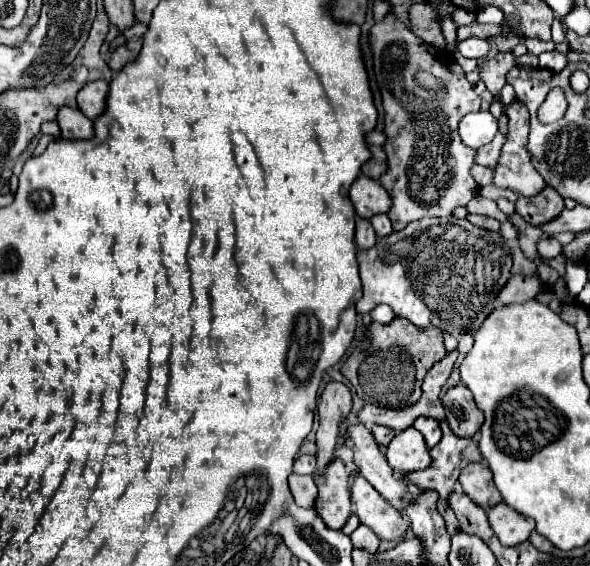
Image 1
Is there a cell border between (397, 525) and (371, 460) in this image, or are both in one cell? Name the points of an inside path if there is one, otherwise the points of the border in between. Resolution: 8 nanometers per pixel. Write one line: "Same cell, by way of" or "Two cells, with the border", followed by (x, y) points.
Two cells, with the border (357, 473), (373, 485), (389, 503), (392, 503), (392, 506), (403, 512)

